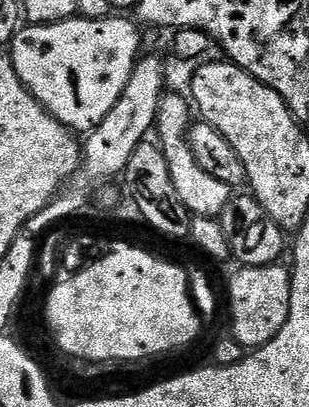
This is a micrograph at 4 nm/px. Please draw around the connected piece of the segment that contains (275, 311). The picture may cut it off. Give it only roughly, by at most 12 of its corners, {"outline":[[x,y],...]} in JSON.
{"outline":[[284,264],[228,282],[231,337],[251,352],[290,316]]}

